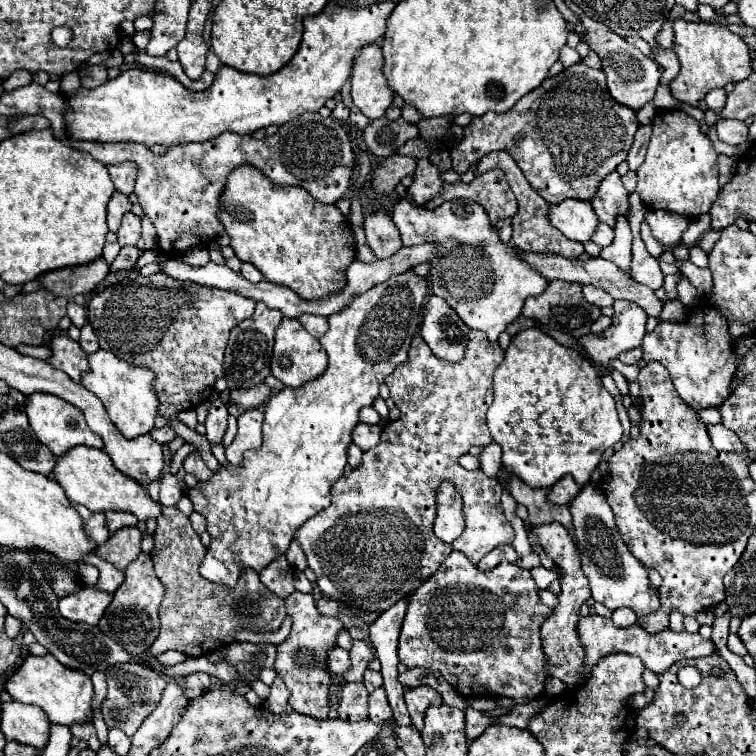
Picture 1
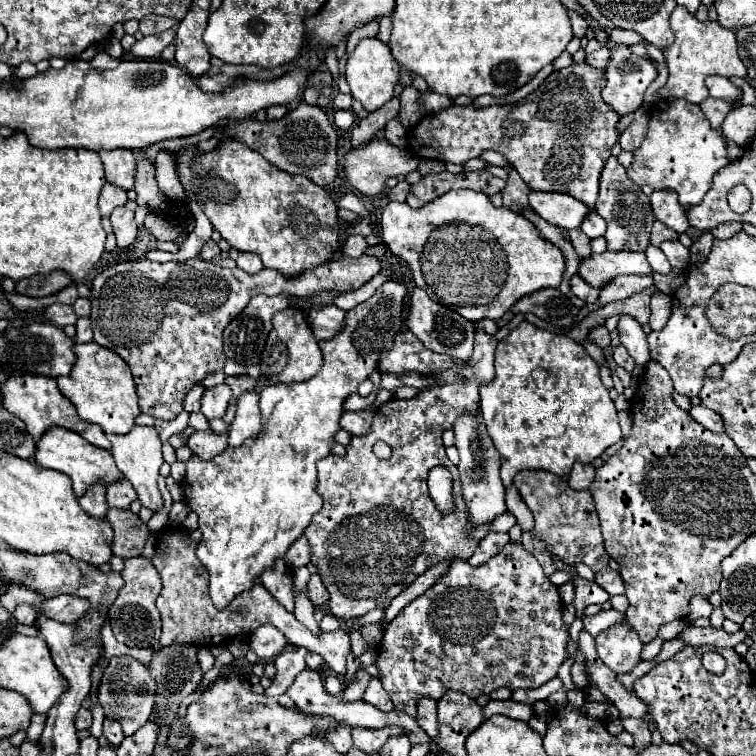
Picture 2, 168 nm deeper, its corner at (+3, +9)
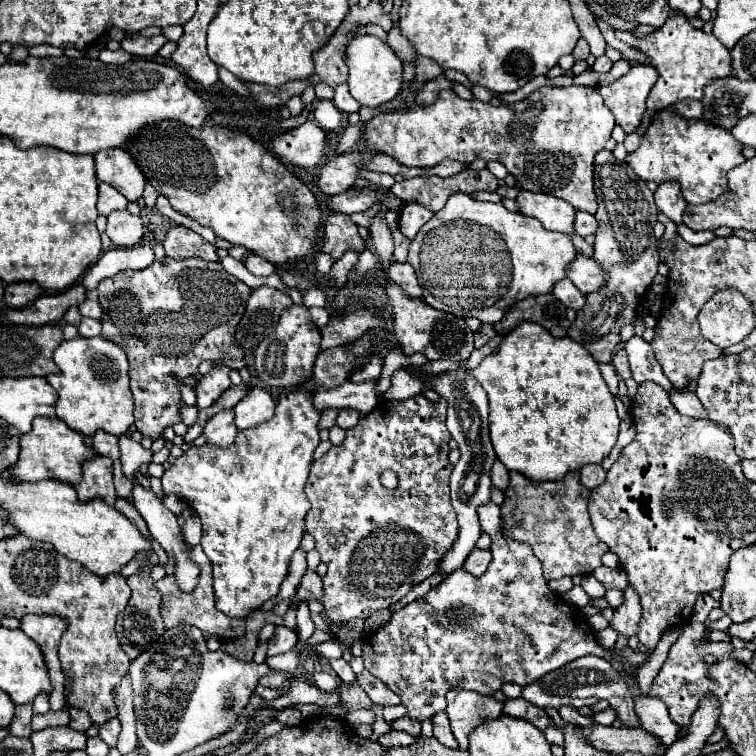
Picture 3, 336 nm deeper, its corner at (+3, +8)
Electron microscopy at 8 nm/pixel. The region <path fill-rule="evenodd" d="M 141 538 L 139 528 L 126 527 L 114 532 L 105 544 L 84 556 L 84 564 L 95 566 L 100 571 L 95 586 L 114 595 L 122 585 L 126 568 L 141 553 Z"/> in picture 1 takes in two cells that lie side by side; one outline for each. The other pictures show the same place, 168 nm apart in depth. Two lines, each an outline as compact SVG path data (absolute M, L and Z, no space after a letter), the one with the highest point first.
M136 526L126 527L110 535L108 541L97 546L93 553L112 564L119 572L124 573L141 553L141 538L142 533L139 528Z
M94 553L86 554L83 562L84 564L95 566L100 571L98 584L95 586L114 595L114 592L122 585L125 578L123 572L119 572L112 564L102 560L99 556L95 556Z

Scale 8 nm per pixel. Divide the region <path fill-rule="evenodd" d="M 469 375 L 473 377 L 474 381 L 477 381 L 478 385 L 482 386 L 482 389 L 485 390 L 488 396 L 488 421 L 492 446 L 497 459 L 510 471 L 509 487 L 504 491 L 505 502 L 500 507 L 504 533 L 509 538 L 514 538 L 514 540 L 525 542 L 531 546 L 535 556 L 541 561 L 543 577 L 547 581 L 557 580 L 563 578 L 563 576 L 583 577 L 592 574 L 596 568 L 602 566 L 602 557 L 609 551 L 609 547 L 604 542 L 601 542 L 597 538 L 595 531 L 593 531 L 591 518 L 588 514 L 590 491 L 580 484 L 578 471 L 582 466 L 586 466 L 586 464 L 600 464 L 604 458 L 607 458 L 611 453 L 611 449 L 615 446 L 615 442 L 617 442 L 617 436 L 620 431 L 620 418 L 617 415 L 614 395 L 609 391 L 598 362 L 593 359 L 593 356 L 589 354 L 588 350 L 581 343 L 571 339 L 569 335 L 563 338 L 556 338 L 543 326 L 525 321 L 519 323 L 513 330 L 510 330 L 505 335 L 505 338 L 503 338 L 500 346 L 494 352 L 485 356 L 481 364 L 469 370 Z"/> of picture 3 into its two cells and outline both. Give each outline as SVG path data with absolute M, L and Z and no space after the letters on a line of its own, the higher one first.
M527 321L521 322L505 335L500 346L494 352L485 356L485 359L477 367L469 370L469 375L473 377L474 381L477 381L478 385L482 386L482 389L485 390L488 396L490 439L497 459L509 471L520 472L533 481L561 480L564 479L567 473L579 471L586 464L600 464L604 458L610 455L611 449L615 446L615 442L617 442L617 436L620 431L620 418L617 415L614 395L609 391L609 387L601 374L598 362L593 359L593 356L589 354L588 350L581 343L571 339L569 335L563 338L556 338L539 324Z
M510 471L509 487L504 491L505 502L500 507L504 533L529 544L535 556L541 561L543 577L557 580L563 576L583 577L592 574L596 568L602 566L602 557L609 551L609 547L597 538L591 518L588 514L588 499L590 491L580 484L578 471L569 472L564 479L553 481L533 481L520 472Z

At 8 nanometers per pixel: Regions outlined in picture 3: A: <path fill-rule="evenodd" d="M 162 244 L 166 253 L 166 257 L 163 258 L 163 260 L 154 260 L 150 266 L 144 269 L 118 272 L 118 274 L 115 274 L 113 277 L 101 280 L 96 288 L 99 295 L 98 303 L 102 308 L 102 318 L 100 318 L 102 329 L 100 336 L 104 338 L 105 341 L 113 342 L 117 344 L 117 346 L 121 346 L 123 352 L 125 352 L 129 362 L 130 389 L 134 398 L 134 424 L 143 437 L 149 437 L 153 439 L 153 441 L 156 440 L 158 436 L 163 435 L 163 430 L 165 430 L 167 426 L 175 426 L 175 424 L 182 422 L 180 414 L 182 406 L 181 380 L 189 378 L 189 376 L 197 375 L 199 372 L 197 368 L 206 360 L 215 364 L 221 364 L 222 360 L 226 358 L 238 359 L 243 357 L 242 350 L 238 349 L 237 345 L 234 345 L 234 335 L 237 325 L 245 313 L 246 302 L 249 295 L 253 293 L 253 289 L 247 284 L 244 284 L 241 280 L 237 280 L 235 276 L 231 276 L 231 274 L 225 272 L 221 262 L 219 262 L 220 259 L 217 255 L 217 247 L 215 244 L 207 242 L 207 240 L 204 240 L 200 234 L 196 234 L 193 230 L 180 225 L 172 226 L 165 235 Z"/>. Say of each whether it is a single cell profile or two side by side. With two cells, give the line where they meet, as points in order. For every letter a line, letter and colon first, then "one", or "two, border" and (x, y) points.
A: two, border (166, 257), (183, 259), (197, 256), (208, 261), (218, 261)

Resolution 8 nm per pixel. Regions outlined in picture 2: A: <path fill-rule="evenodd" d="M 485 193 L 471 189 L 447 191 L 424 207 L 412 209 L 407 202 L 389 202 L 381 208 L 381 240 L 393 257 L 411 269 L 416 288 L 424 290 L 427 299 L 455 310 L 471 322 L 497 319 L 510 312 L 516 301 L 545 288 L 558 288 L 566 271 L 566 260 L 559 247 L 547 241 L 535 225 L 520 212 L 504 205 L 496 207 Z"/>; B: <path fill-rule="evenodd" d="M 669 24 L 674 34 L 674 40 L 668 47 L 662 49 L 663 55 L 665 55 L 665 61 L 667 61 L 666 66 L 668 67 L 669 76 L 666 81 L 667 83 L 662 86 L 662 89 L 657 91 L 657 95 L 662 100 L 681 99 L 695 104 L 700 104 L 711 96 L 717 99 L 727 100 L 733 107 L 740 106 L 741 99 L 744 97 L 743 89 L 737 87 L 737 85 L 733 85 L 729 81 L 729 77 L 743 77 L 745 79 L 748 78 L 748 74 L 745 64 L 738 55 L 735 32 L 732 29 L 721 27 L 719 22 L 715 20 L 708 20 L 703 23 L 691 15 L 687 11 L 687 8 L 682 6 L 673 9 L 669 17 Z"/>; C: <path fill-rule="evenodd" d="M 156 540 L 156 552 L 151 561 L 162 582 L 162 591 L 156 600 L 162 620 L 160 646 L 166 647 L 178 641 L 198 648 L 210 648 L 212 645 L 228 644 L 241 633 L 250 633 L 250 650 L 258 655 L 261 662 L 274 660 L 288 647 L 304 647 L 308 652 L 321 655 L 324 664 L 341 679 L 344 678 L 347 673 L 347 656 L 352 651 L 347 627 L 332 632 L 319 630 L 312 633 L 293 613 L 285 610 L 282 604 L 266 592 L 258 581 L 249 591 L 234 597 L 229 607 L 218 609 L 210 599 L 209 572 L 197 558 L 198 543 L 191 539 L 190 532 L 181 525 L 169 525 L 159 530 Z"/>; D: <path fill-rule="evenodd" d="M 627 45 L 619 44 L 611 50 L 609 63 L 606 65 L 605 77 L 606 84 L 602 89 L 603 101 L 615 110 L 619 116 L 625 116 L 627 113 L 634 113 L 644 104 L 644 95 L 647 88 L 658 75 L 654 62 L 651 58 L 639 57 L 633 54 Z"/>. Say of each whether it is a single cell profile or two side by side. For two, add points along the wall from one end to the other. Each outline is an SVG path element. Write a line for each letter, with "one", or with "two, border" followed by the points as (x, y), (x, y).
A: one
B: two, border (728, 78), (720, 75), (707, 76), (704, 79), (704, 85), (710, 95)
C: two, border (250, 634), (261, 624), (270, 623), (285, 637), (289, 646)
D: one

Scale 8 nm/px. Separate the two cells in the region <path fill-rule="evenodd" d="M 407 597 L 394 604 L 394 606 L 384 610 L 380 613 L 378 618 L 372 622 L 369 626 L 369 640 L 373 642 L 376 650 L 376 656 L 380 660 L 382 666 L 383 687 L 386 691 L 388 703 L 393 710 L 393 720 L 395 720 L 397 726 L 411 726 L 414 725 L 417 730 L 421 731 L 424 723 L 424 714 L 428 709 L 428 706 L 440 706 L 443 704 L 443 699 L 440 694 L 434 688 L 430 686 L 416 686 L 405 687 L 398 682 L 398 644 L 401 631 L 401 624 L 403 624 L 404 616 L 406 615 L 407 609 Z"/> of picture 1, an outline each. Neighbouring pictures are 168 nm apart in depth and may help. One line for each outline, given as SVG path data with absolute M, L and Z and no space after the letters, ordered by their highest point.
M407 597L396 602L394 606L380 613L369 626L369 640L373 642L376 656L382 666L380 673L383 677L383 687L397 726L412 725L403 697L405 688L398 682L398 664L401 662L397 651L407 602Z
M430 686L405 687L405 704L411 719L412 725L421 731L424 723L424 714L428 706L440 706L443 699L434 688Z

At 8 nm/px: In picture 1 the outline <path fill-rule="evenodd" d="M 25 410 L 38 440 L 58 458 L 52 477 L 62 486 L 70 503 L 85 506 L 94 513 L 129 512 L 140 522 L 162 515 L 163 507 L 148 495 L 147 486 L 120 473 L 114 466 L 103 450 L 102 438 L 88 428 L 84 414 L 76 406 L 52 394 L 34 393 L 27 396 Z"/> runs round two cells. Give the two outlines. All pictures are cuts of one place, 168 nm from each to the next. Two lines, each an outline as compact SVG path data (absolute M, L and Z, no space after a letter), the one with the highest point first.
M34 393L27 396L25 410L33 432L36 433L38 440L42 444L48 446L54 457L62 457L66 452L80 445L104 449L102 438L88 428L81 410L69 404L66 400L62 400L52 394Z
M83 445L72 448L57 459L52 477L62 486L70 503L85 506L90 512L129 512L140 522L162 515L163 507L148 495L147 486L120 473L103 449Z

